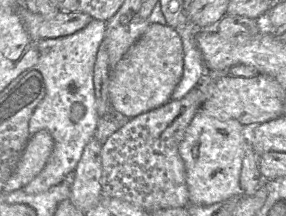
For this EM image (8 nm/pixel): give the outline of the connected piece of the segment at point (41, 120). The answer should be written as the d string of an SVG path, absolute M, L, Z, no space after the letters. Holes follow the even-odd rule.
M92 19L87 26L71 35L35 41L39 51L39 60L32 69L42 75L46 94L29 120L29 136L40 130L46 130L54 140L54 148L42 171L22 188L27 194L45 192L70 178L85 146L95 137L98 115L93 84L94 65L105 29L106 21ZM74 103L80 103L85 108L84 116L77 123L70 119Z

